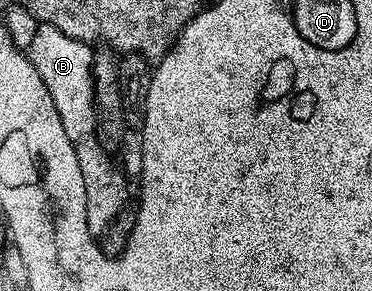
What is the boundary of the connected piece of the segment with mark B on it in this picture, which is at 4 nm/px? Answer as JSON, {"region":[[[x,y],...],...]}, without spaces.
{"region":[[[40,24],[37,34],[33,34],[33,42],[29,55],[37,74],[41,74],[41,82],[53,96],[53,106],[57,106],[57,115],[61,118],[61,126],[65,126],[65,134],[76,142],[94,137],[97,132],[97,113],[95,110],[95,80],[91,76],[93,63],[92,45],[81,42],[77,38],[69,38],[52,24]]]}

